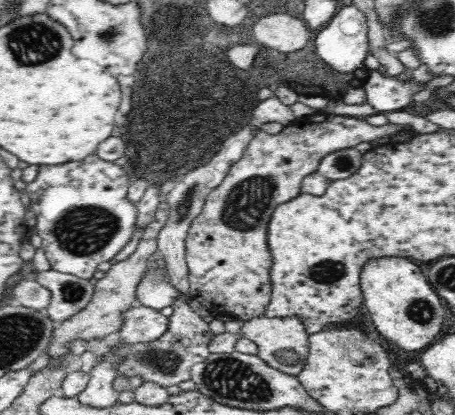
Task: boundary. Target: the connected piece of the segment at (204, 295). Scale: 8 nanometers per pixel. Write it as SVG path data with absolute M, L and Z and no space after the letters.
M324 114L296 119L277 134L266 133L261 128L255 129L254 138L250 140L244 155L230 167L224 180L210 191L202 213L194 220L188 231L185 259L190 281L189 296L209 308L214 316L227 315L246 322L255 316L264 315L272 292L270 271L273 256L268 246L267 232L274 209L301 193L300 188L305 176L316 172L325 157L346 148L353 148L362 142L370 143L382 136L400 134L401 129L411 130L409 127L391 123L378 128L370 126L363 118Z

